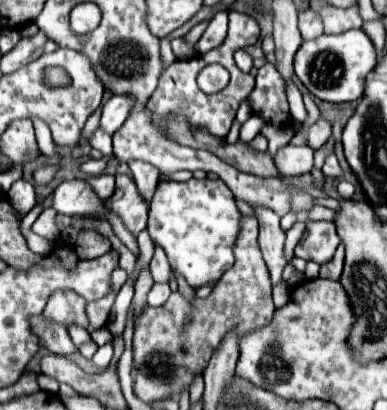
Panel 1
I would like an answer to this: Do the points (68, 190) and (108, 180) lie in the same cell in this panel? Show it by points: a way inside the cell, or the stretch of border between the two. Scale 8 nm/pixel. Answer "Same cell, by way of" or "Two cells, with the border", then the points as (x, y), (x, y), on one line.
Two cells, with the border (86, 180), (87, 183), (91, 185), (92, 189), (94, 190), (94, 193), (97, 193), (98, 197), (102, 199), (103, 203)

